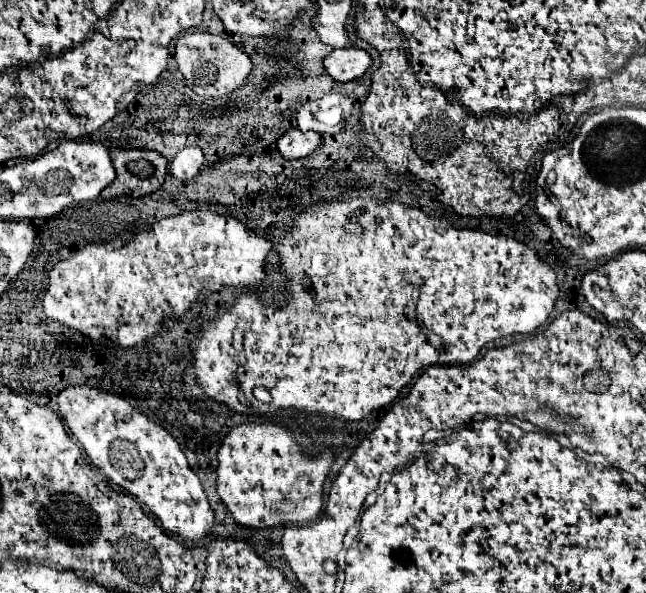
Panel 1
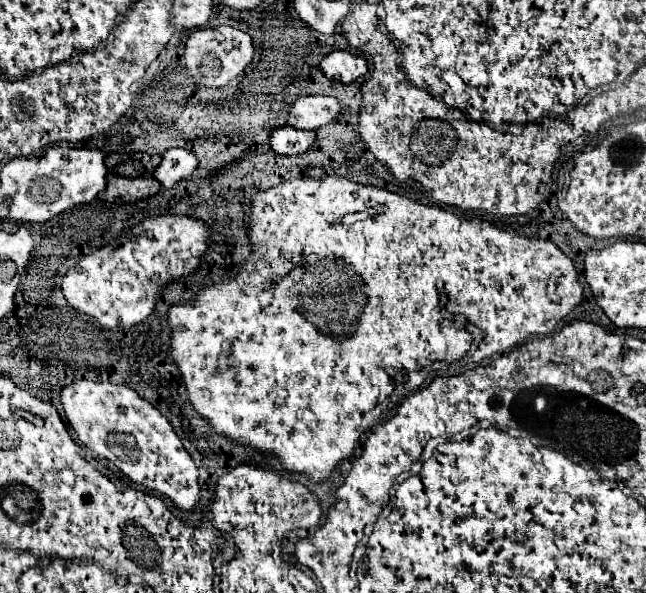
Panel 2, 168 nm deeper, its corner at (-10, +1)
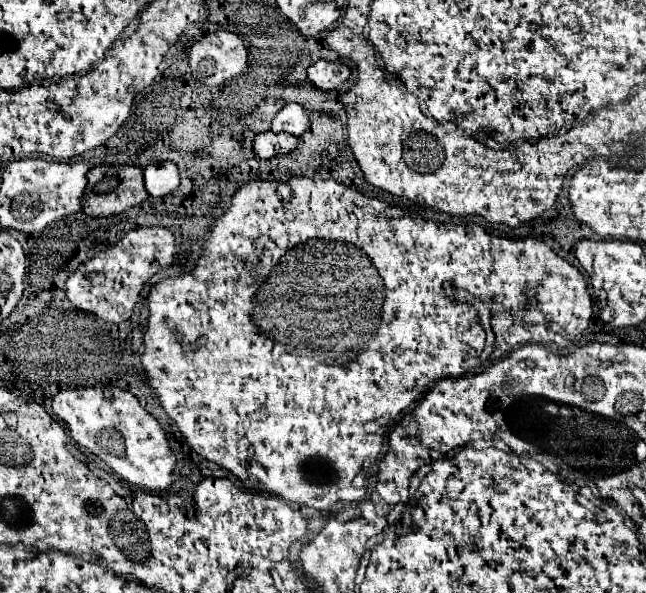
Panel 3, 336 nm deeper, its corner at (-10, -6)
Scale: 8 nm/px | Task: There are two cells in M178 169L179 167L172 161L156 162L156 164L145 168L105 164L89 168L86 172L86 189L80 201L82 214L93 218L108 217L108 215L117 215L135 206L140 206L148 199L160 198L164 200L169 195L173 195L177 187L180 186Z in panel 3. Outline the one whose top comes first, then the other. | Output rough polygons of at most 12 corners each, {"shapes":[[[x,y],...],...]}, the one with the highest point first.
{"shapes":[[[172,161],[143,168],[150,197],[164,200],[180,186]],[[143,168],[86,172],[82,214],[117,215],[150,199]]]}

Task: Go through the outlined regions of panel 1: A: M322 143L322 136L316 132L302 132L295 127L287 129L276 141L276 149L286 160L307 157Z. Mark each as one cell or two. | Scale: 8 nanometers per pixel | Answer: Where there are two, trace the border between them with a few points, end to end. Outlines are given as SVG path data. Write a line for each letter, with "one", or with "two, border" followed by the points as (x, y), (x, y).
A: one

